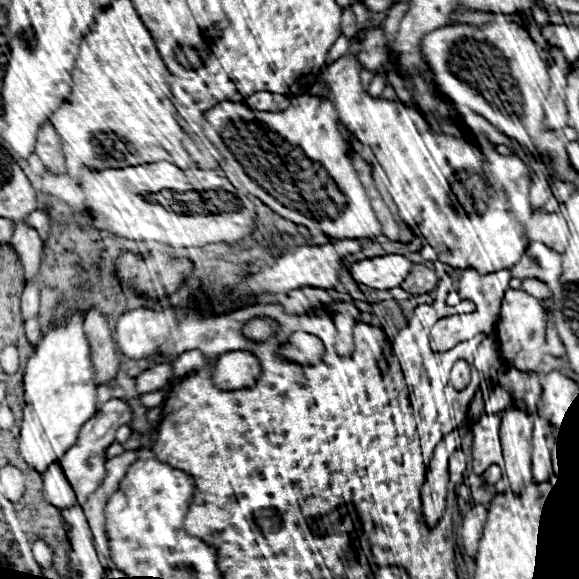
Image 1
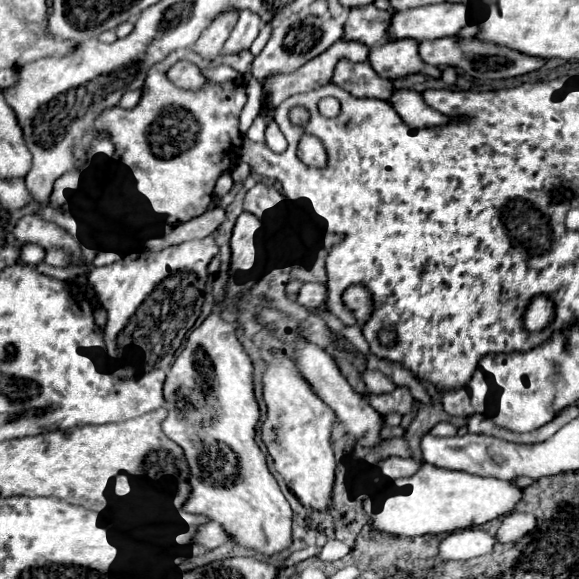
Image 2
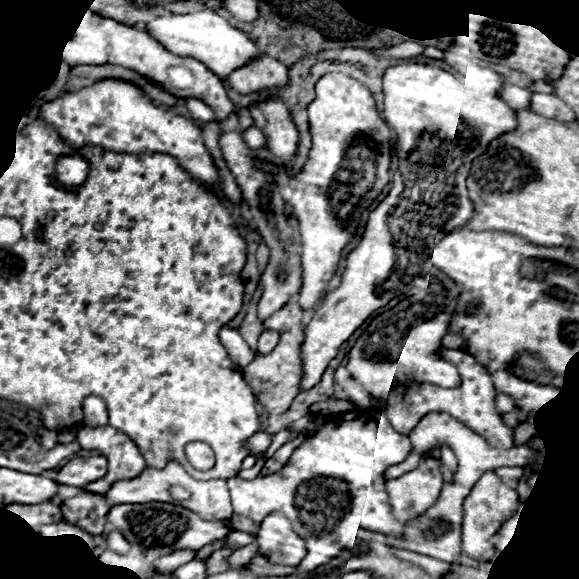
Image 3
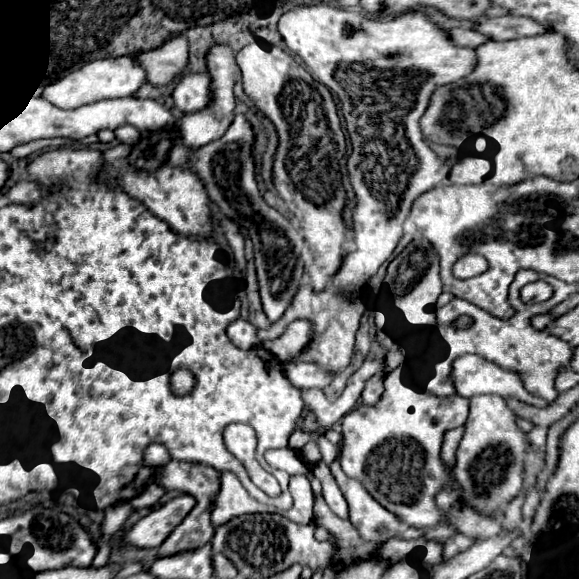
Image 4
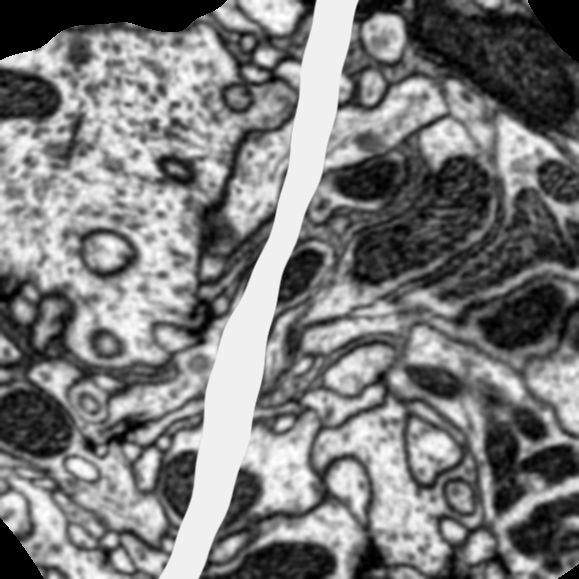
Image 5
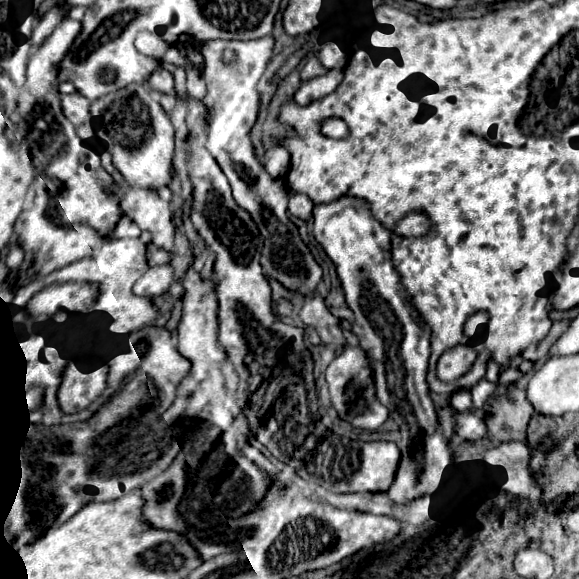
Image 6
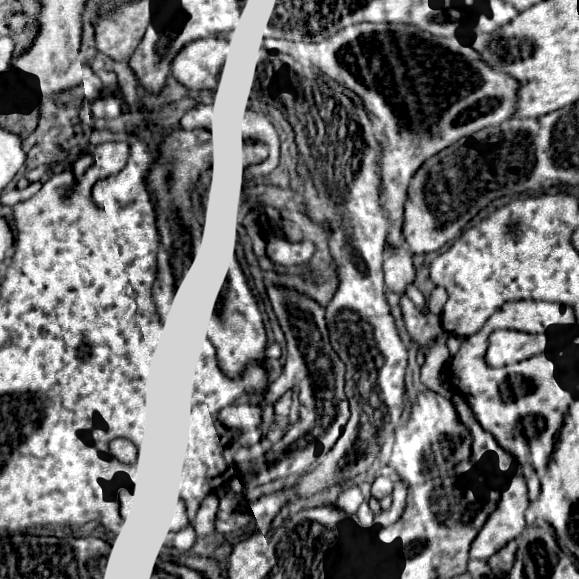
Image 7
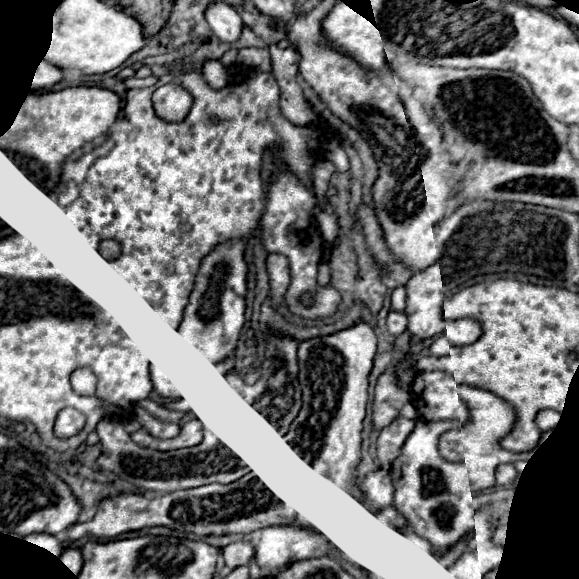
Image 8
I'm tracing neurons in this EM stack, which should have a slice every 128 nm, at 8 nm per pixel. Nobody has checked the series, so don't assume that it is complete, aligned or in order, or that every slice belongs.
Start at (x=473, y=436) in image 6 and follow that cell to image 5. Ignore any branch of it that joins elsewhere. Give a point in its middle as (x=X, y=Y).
(x=372, y=87)

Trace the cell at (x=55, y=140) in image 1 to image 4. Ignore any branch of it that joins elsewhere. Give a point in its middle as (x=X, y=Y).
(x=512, y=27)

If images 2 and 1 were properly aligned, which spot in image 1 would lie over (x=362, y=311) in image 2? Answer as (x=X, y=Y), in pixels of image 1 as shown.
(x=284, y=348)

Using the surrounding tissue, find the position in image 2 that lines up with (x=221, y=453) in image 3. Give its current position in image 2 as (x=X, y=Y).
(x=283, y=131)

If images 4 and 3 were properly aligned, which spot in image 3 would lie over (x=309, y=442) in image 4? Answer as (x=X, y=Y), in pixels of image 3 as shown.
(x=241, y=451)

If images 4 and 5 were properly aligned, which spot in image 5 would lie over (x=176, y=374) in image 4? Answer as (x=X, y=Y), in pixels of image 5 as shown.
(x=111, y=243)

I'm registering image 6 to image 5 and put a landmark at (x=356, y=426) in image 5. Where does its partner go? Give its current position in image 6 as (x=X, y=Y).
(x=125, y=275)

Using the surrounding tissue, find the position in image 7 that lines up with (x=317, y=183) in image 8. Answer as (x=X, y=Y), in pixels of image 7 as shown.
(x=259, y=162)

